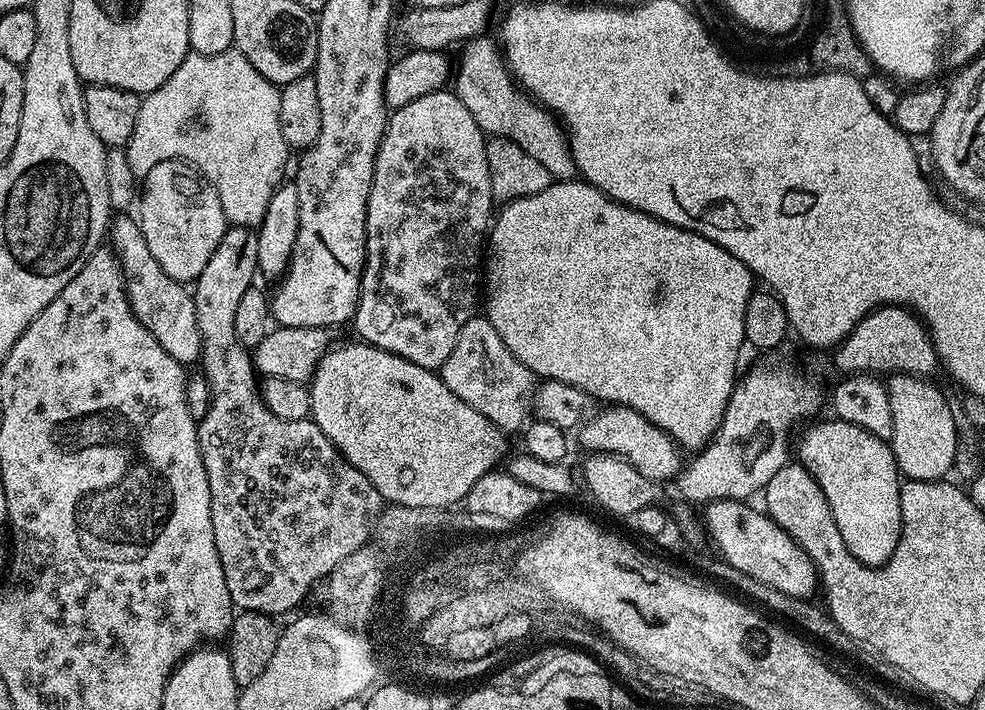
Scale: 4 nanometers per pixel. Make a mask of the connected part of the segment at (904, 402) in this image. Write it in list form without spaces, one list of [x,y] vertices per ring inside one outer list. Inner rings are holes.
[[[897,372],[887,377],[890,418],[894,418],[892,453],[901,477],[908,480],[943,480],[956,462],[958,431],[948,405],[949,397],[932,385],[933,381]]]

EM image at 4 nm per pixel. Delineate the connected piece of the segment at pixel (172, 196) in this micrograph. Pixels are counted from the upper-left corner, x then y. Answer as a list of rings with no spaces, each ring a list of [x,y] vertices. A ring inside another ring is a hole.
[[[163,160],[142,178],[138,192],[140,229],[154,254],[158,266],[170,278],[194,282],[210,262],[210,254],[222,242],[222,234],[230,227],[222,210],[222,202],[211,184],[183,160]]]

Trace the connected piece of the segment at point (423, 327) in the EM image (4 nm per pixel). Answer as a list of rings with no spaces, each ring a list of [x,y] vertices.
[[[452,90],[428,93],[414,98],[408,105],[395,109],[389,115],[388,125],[384,131],[382,142],[378,146],[378,154],[374,158],[374,178],[370,186],[370,194],[366,202],[366,246],[364,247],[364,269],[360,275],[360,293],[354,317],[356,332],[361,341],[373,344],[387,352],[398,354],[414,366],[438,370],[450,358],[450,350],[454,350],[454,342],[458,342],[458,330],[472,319],[476,308],[476,287],[482,280],[482,249],[490,232],[490,221],[494,216],[494,197],[491,188],[490,166],[487,164],[486,134],[474,122],[474,117]]]

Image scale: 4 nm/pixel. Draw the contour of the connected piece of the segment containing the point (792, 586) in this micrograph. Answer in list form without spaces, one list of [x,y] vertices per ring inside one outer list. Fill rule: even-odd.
[[[714,500],[702,512],[702,523],[707,539],[716,543],[719,559],[734,566],[734,570],[742,570],[750,578],[758,582],[766,582],[766,586],[774,586],[774,590],[782,590],[782,594],[790,594],[799,600],[815,597],[818,592],[818,577],[816,569],[812,567],[811,560],[805,556],[804,551],[791,540],[781,528],[777,528],[759,507],[751,508],[751,503],[743,500]]]

